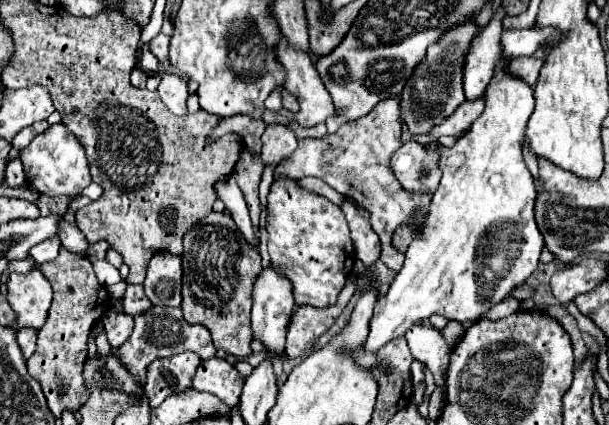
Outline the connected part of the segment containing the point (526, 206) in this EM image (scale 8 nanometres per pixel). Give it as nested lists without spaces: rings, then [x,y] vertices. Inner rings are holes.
[[[529,27],[523,31],[503,31],[501,35],[501,43],[505,51],[503,61],[495,69],[495,75],[485,91],[487,103],[481,117],[471,125],[469,133],[461,137],[453,147],[443,147],[433,143],[425,145],[427,151],[439,153],[439,169],[443,177],[437,191],[433,193],[429,213],[423,219],[419,235],[415,235],[415,239],[411,241],[405,253],[403,269],[393,279],[387,295],[377,299],[375,303],[375,311],[369,321],[369,335],[363,343],[363,349],[367,353],[377,353],[389,341],[403,337],[405,331],[411,329],[411,325],[415,325],[421,319],[427,319],[431,313],[443,315],[447,319],[455,319],[459,323],[467,323],[467,321],[475,323],[491,307],[495,307],[505,297],[509,297],[511,291],[523,285],[537,269],[539,255],[543,249],[543,235],[539,233],[533,217],[537,191],[535,191],[535,179],[529,173],[521,155],[521,143],[525,139],[527,121],[533,113],[535,101],[533,101],[531,87],[521,79],[507,75],[505,67],[509,57],[533,55],[535,49],[555,39],[557,39],[555,29],[539,31],[535,27]]]

